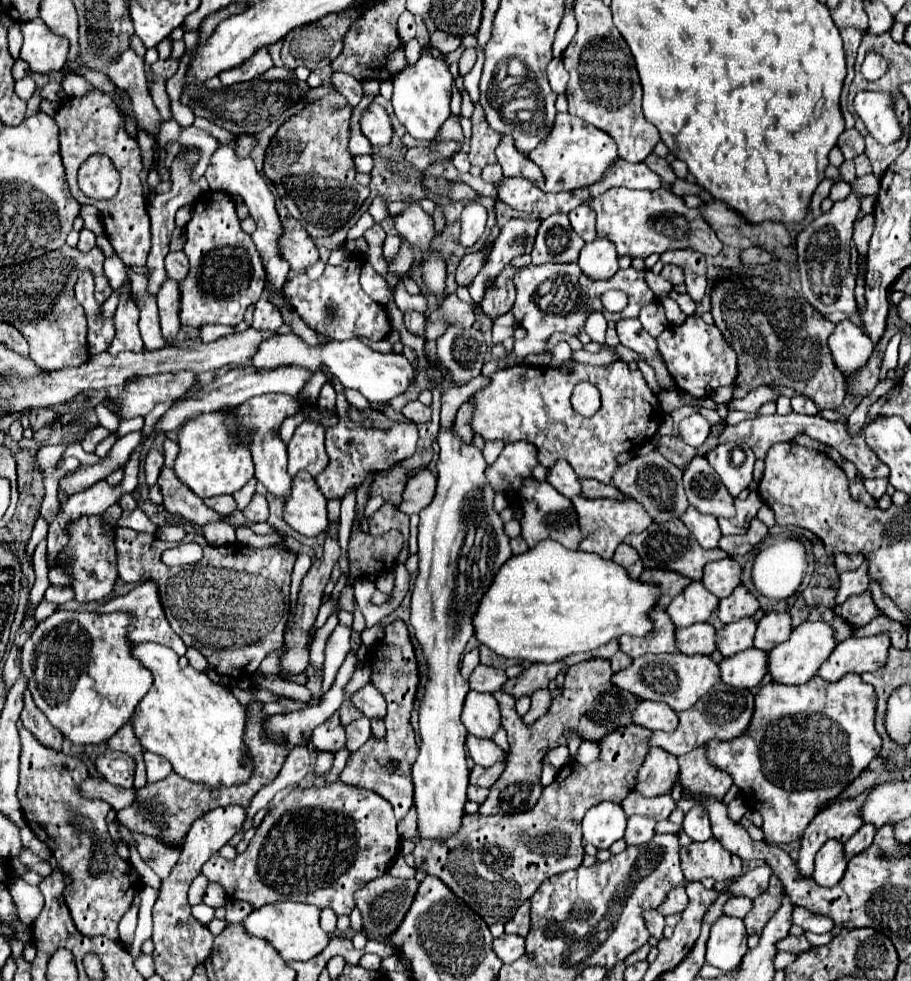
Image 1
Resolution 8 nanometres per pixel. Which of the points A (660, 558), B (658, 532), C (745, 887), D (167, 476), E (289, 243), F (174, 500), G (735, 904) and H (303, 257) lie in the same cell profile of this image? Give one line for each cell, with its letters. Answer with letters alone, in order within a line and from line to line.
A B
C
D F
E H
G

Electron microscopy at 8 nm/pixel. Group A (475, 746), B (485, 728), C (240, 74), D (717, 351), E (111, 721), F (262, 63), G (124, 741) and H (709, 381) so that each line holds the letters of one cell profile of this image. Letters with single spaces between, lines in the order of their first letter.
A
B
C F
D H
E
G

